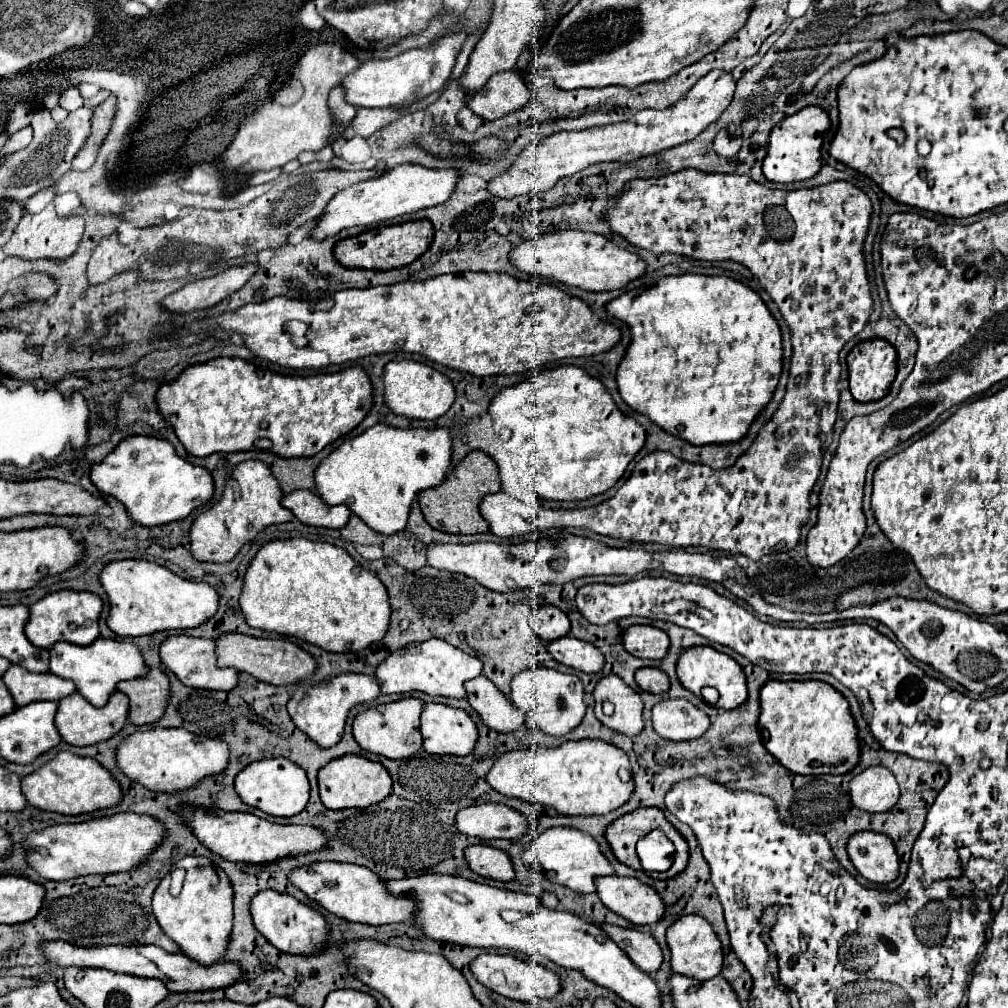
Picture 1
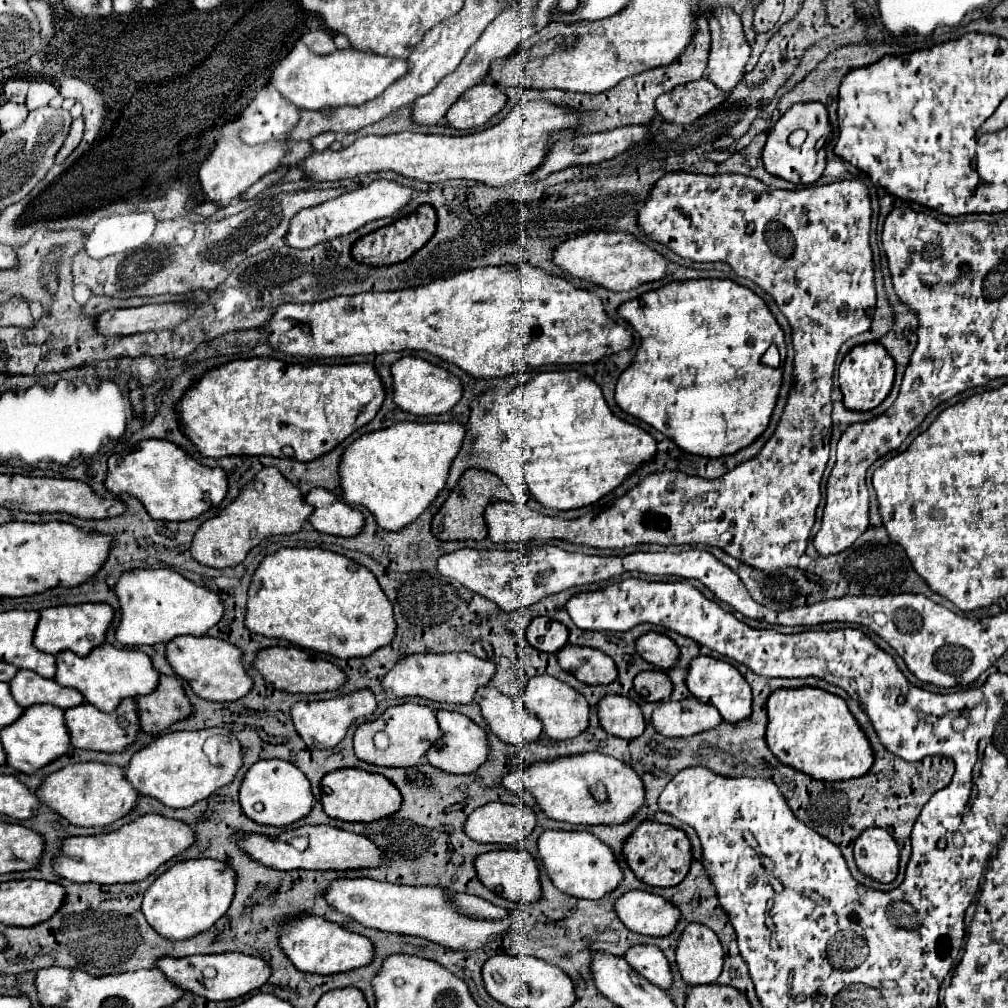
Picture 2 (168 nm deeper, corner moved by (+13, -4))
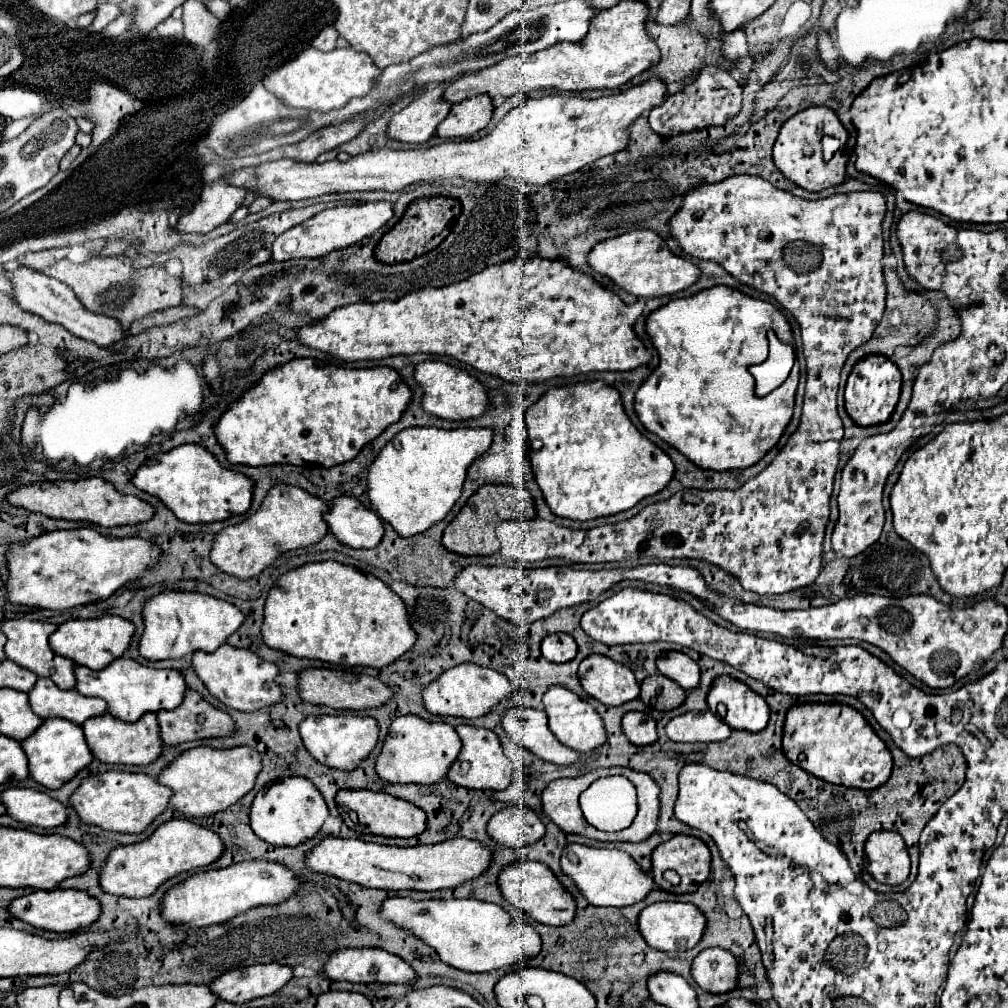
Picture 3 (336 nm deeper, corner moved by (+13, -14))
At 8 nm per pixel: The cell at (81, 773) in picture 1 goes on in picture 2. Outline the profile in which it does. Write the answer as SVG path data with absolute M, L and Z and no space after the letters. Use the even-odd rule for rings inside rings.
M85 762L69 764L59 772L53 772L45 778L37 796L43 804L53 808L57 814L67 818L75 826L107 826L115 820L127 816L139 800L139 792L125 778L125 770L115 764Z

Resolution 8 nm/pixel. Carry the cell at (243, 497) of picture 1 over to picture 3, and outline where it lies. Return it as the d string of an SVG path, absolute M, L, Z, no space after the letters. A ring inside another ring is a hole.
M277 484L277 488L271 488L267 492L265 500L253 516L249 516L241 524L223 528L213 538L213 552L209 554L209 558L213 560L213 564L217 564L217 568L221 568L221 572L237 576L239 580L247 580L269 566L281 552L305 548L319 542L327 534L323 512L327 512L327 504L317 496L309 496L297 486Z

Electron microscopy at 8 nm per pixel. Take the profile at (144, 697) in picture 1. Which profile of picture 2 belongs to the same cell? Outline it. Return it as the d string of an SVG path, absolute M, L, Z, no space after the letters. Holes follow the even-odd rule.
M161 676L161 686L147 696L135 698L141 706L141 730L159 734L175 722L193 716L193 704L175 676Z

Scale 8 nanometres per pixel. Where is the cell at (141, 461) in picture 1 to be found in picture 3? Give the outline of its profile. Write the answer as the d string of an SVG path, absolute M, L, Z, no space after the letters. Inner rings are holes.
M183 444L147 458L133 474L131 484L159 498L177 516L177 520L187 524L217 522L233 514L243 514L251 506L253 492L253 482L247 476L223 468L211 452L199 444Z

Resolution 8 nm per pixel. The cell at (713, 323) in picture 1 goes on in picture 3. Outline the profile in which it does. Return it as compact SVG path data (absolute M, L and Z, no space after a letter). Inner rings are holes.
M713 286L653 310L645 320L645 332L659 354L659 366L635 392L633 408L639 422L701 468L735 470L759 462L777 444L789 424L797 390L797 378L787 378L787 382L765 398L753 392L749 366L765 362L769 352L769 330L773 330L781 342L793 342L789 322L775 306L729 286Z

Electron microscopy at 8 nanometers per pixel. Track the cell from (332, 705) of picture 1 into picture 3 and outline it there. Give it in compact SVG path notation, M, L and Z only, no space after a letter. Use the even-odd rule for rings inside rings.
M307 716L299 724L299 734L317 762L337 770L353 770L377 744L379 726L377 720L369 716Z

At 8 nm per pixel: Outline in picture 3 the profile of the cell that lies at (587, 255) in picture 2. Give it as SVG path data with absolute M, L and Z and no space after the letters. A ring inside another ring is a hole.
M633 230L597 244L593 252L589 252L587 266L597 274L607 276L617 288L623 288L637 298L675 294L683 288L689 288L699 278L699 268L683 258L673 256L663 246L663 240L651 230Z

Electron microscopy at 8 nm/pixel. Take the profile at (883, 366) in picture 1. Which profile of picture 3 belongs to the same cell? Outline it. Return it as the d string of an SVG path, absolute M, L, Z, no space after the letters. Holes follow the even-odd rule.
M871 354L857 362L845 384L845 410L851 420L859 426L875 426L887 422L901 392L901 374L899 368L887 358L879 354Z

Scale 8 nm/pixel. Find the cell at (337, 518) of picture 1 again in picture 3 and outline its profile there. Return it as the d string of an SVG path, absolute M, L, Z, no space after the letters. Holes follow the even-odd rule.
M339 496L331 502L323 520L329 526L329 532L351 548L373 548L383 536L381 518L373 510L361 506L357 498Z

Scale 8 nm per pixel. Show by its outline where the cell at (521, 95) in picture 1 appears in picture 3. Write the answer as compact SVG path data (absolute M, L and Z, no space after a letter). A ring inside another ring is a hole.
M481 94L459 104L453 104L447 118L439 124L437 136L441 138L469 138L483 130L493 116L493 102Z

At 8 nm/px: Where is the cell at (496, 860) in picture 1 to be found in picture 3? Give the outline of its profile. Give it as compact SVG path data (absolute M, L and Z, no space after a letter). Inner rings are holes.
M519 862L519 864L509 864L499 872L497 878L499 890L503 898L527 912L533 920L549 926L563 926L573 920L575 916L575 902L573 898L565 892L565 888L559 884L559 880L553 876L553 872L543 864L543 862Z

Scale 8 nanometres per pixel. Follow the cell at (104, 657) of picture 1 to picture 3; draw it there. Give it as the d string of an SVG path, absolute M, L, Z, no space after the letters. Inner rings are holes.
M117 658L103 670L89 670L75 666L75 690L85 696L95 696L107 702L107 712L117 720L135 722L145 712L173 710L181 704L183 692L187 690L183 674L177 670L157 670L143 666L131 658Z

